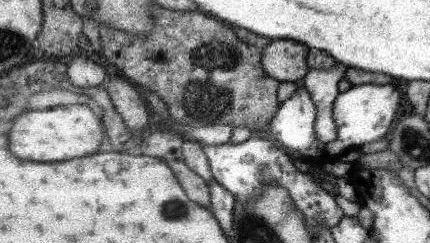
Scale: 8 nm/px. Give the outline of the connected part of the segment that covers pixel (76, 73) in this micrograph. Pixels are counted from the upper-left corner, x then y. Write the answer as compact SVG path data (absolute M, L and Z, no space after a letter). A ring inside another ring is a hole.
M83 51L69 60L67 68L68 80L73 86L98 87L107 82L107 73L104 67L88 59Z

